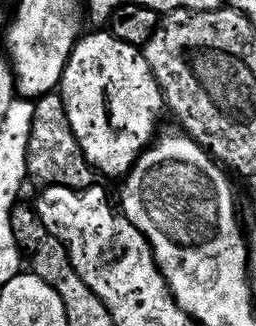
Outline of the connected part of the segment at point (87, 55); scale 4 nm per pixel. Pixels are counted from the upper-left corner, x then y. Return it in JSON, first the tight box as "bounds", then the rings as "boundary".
{"bounds":[61,30,165,178],"boundary":[[[95,30],[92,36],[84,35],[71,52],[69,62],[63,71],[61,95],[65,102],[65,114],[73,134],[100,177],[119,176],[126,178],[139,157],[151,147],[160,131],[158,120],[165,116],[163,91],[140,49],[121,42],[107,30]]]}

